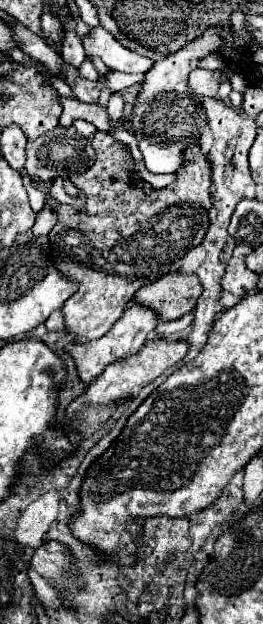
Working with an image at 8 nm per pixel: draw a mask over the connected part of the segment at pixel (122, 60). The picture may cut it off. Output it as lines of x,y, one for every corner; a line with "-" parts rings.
93,27
89,35
81,37
81,43
85,47
87,59
103,59
103,63
111,71
123,71
123,73
145,73
153,61
137,55
129,49
125,49
109,31
103,27

